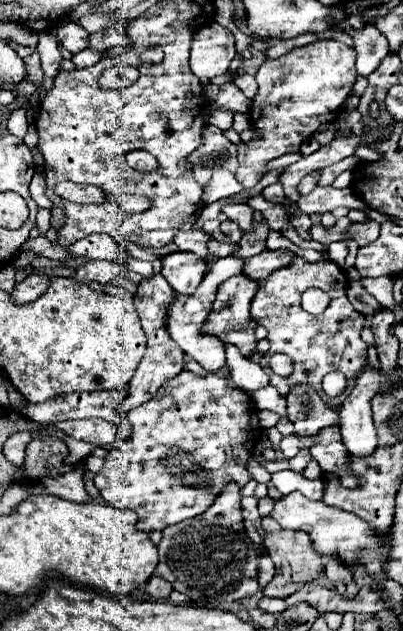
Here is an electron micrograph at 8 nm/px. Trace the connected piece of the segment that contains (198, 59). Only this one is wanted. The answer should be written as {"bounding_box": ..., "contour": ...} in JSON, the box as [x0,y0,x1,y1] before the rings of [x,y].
{"bounding_box":[191,23,235,79],"contour":[[[213,23],[203,25],[201,29],[197,29],[195,37],[193,37],[193,45],[191,45],[191,71],[199,77],[199,79],[213,79],[215,75],[223,75],[229,69],[229,63],[235,57],[235,39],[233,33],[227,31],[225,27]]]}

